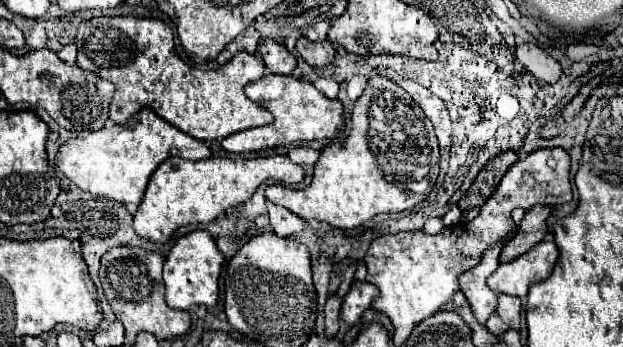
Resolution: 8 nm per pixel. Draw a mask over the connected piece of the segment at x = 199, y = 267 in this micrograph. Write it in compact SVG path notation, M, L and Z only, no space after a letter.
M196 229L174 241L164 263L166 303L172 309L188 309L190 305L216 305L218 277L222 271L224 255L218 251L212 235L204 229Z

